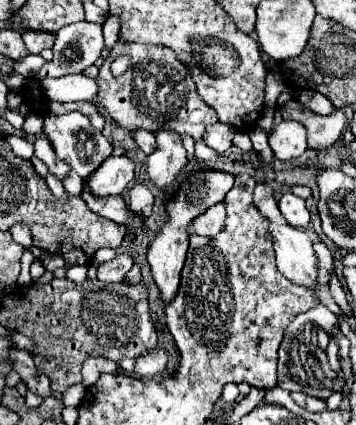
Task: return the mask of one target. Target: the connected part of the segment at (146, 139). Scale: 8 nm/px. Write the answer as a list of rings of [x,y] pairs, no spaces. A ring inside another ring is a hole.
[[[135,131],[135,133],[133,133],[133,139],[137,141],[139,149],[141,149],[145,155],[149,155],[149,153],[153,153],[153,151],[157,149],[155,135],[149,133],[149,131]]]

